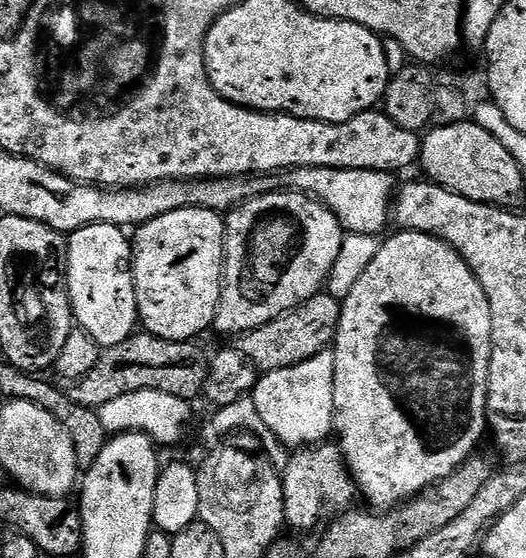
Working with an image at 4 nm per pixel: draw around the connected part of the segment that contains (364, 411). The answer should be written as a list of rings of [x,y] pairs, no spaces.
[[[401,230],[393,233],[393,238],[385,237],[378,248],[378,256],[374,256],[374,260],[370,263],[370,268],[366,268],[366,272],[362,272],[358,284],[354,284],[354,288],[350,288],[348,295],[343,298],[340,308],[340,319],[338,320],[338,328],[336,329],[336,340],[334,343],[334,416],[332,424],[334,427],[335,437],[338,439],[340,453],[344,455],[344,462],[348,466],[348,470],[352,474],[352,481],[356,484],[359,497],[365,498],[367,505],[373,511],[391,510],[393,506],[398,506],[402,502],[407,502],[409,498],[414,498],[420,494],[428,486],[433,486],[436,482],[448,478],[456,471],[461,464],[472,457],[476,446],[483,436],[484,430],[486,434],[486,415],[488,414],[488,369],[490,368],[490,352],[492,351],[492,341],[490,340],[490,302],[486,300],[486,292],[482,292],[482,284],[478,284],[478,276],[474,276],[474,272],[470,272],[470,268],[466,264],[466,260],[462,260],[462,256],[458,252],[454,252],[454,248],[450,248],[442,240],[438,240],[429,234],[422,232],[414,232],[413,230]]]

